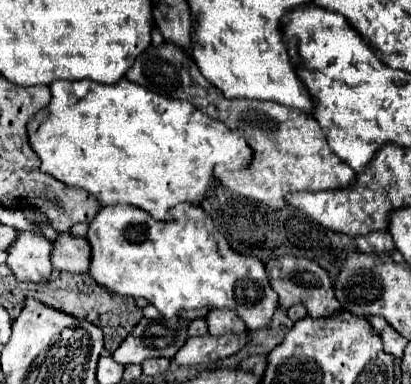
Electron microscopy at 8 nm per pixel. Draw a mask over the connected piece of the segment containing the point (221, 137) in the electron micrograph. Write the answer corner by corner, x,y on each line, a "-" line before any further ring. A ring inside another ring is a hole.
122,78
116,84
98,84
92,80
78,80
78,82
70,82
70,80
56,80
50,84
50,104
46,106
46,112
42,116
42,110
30,120
28,124
28,142
32,146
32,150
38,154
40,158
40,170
44,170
46,174
54,176
56,180
68,184
68,186
78,186
90,194
96,196
96,200
102,206
112,206
112,204
130,204
136,208
146,210
152,218
156,220
172,220
170,210
180,204
180,202
188,202
188,204
198,204
202,198
206,198
206,192
212,188
212,168
214,164
224,164
228,170
242,170
248,166
248,162
252,160
252,150
250,146
244,142
244,136
240,132
232,132
224,122
220,120
212,120
208,118
202,110
196,110
194,106
190,106
190,102
186,100
174,100
174,98
166,98
162,94
156,94
152,90
144,90
144,86
136,86
134,82
128,82
126,78

